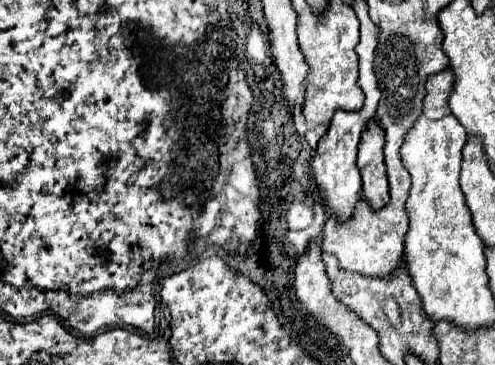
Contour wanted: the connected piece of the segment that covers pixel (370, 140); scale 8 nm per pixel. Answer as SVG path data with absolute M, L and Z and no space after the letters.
M372 118L366 126L360 150L358 150L358 168L362 174L362 188L364 198L370 202L374 210L380 210L388 204L388 180L386 180L386 166L384 166L384 130L382 126Z

